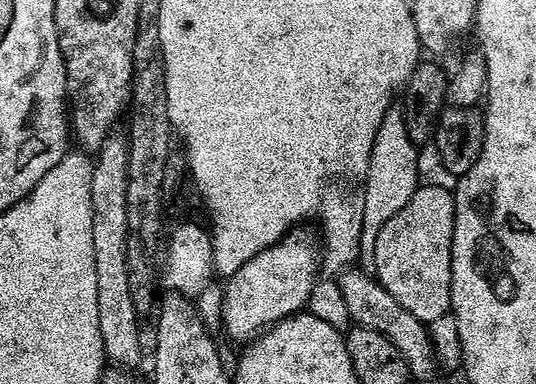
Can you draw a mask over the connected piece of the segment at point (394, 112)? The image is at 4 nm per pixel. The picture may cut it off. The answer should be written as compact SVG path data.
M394 105L386 109L386 117L382 117L382 125L378 125L378 133L374 137L374 145L370 149L370 161L364 174L362 184L362 237L360 238L360 250L371 253L378 241L378 233L382 233L382 225L410 197L414 197L417 187L421 186L422 172L418 169L418 147L410 141L406 133L406 121L404 120L403 106Z

